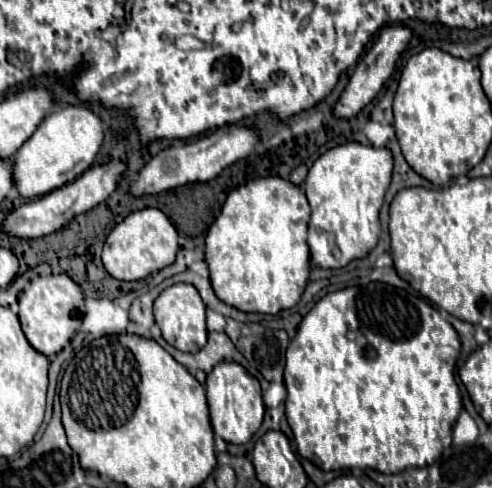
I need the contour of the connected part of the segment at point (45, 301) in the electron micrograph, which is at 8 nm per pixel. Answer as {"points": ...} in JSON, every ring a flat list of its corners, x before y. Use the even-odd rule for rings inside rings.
{"points":[[65,272,57,276,37,276,31,286,19,294,19,320,29,344,45,356,61,352,75,336,85,314,85,296,81,286]]}

